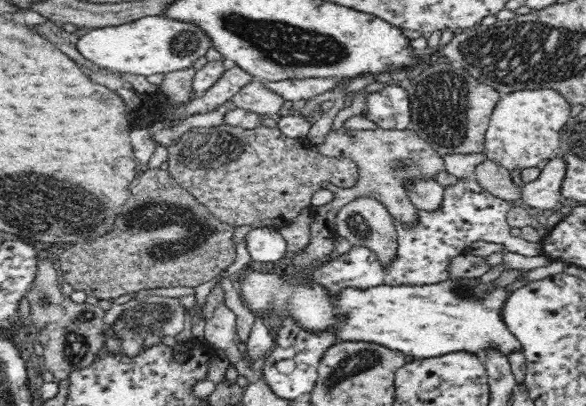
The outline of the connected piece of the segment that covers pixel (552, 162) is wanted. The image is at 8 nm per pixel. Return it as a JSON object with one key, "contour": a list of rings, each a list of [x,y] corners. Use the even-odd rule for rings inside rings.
{"contour":[[[563,154],[550,158],[545,167],[540,170],[537,180],[524,183],[520,190],[519,200],[526,206],[539,208],[541,211],[553,208],[561,200],[559,189],[563,184],[566,172],[567,163]]]}

